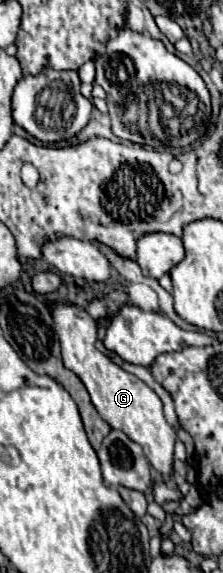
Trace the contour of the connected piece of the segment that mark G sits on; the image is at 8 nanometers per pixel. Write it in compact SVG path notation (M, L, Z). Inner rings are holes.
M53 304L53 320L57 326L57 334L61 342L61 354L65 366L75 372L85 388L91 394L91 402L97 408L99 416L115 430L125 432L133 442L143 448L149 464L161 474L173 474L173 448L175 448L175 430L167 424L163 416L163 404L159 396L135 374L121 370L113 364L105 354L95 348L97 340L97 322L77 306L69 304Z

